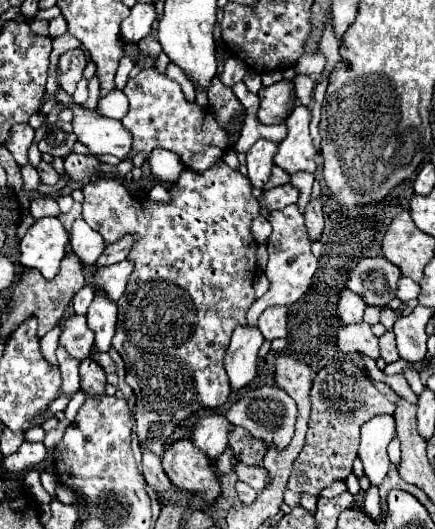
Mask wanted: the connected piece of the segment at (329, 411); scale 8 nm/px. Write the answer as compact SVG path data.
M336 360L322 368L312 382L310 390L312 410L308 422L306 444L300 456L294 460L292 476L288 480L288 490L284 502L288 506L298 504L298 494L306 492L318 496L326 486L338 478L346 478L352 470L352 460L358 452L360 426L376 414L394 414L394 404L376 390L370 382L366 370L362 370L352 360Z

